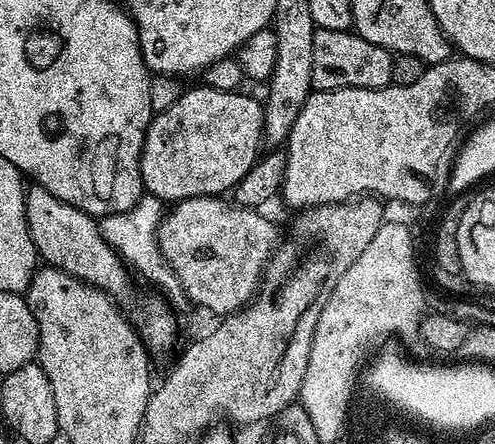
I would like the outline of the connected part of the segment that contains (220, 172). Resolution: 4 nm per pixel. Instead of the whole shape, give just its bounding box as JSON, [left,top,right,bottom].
[140,89,264,203]

